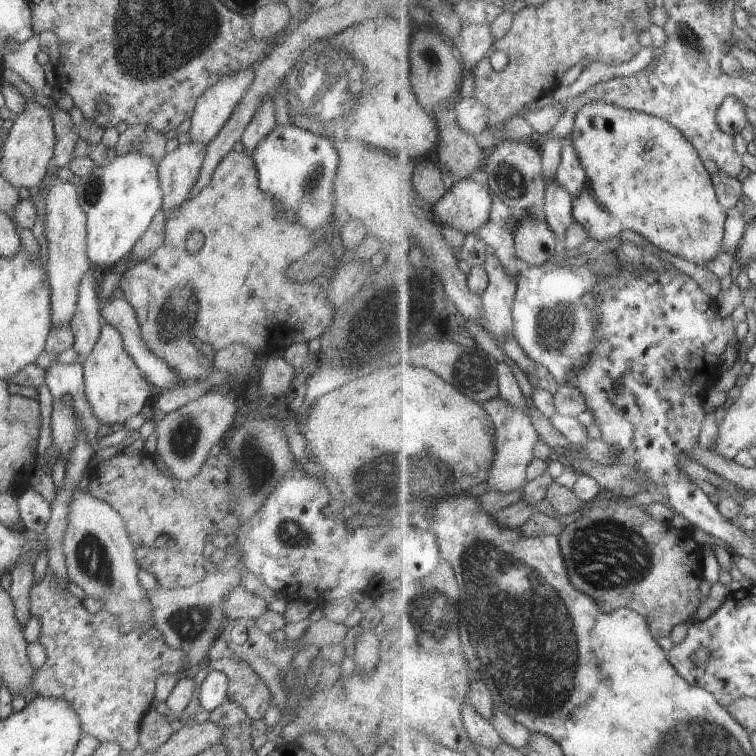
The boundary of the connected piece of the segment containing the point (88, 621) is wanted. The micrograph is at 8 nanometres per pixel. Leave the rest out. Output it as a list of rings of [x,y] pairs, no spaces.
[[[50,568],[46,569],[46,572],[44,576],[42,576],[41,580],[33,581],[33,585],[31,586],[29,592],[29,613],[31,616],[36,616],[36,618],[39,618],[40,620],[40,634],[36,642],[40,643],[44,647],[47,656],[46,662],[33,672],[33,677],[31,680],[31,689],[33,692],[43,697],[58,697],[59,699],[64,699],[68,704],[70,704],[73,711],[78,715],[82,727],[82,735],[90,735],[97,741],[116,741],[124,751],[131,751],[138,747],[138,727],[140,724],[140,719],[145,715],[146,711],[153,708],[156,679],[166,673],[172,673],[173,675],[182,674],[185,664],[185,652],[180,649],[172,648],[162,638],[162,635],[158,629],[155,631],[139,631],[138,629],[134,629],[128,634],[122,636],[119,632],[121,624],[118,618],[106,610],[102,610],[96,614],[89,613],[84,608],[84,605],[74,595],[72,595],[70,591],[67,591],[57,585],[55,576],[51,573]]]

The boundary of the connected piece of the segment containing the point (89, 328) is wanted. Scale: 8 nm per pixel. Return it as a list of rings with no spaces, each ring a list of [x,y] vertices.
[[[89,270],[82,277],[78,287],[77,309],[69,324],[74,336],[73,349],[78,354],[76,364],[80,366],[97,343],[104,323],[100,316],[101,302],[96,295],[99,282],[100,273],[97,270]]]

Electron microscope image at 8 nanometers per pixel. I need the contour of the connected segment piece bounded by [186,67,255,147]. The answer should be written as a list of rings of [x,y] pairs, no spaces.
[[[254,67],[220,77],[199,96],[186,138],[205,147],[224,126],[234,107],[254,82]]]

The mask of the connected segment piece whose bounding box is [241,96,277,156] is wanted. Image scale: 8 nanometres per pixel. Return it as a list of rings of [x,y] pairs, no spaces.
[[[268,96],[259,104],[250,122],[245,126],[241,141],[248,156],[254,152],[258,142],[268,136],[270,131],[277,126],[274,108],[273,97]]]

